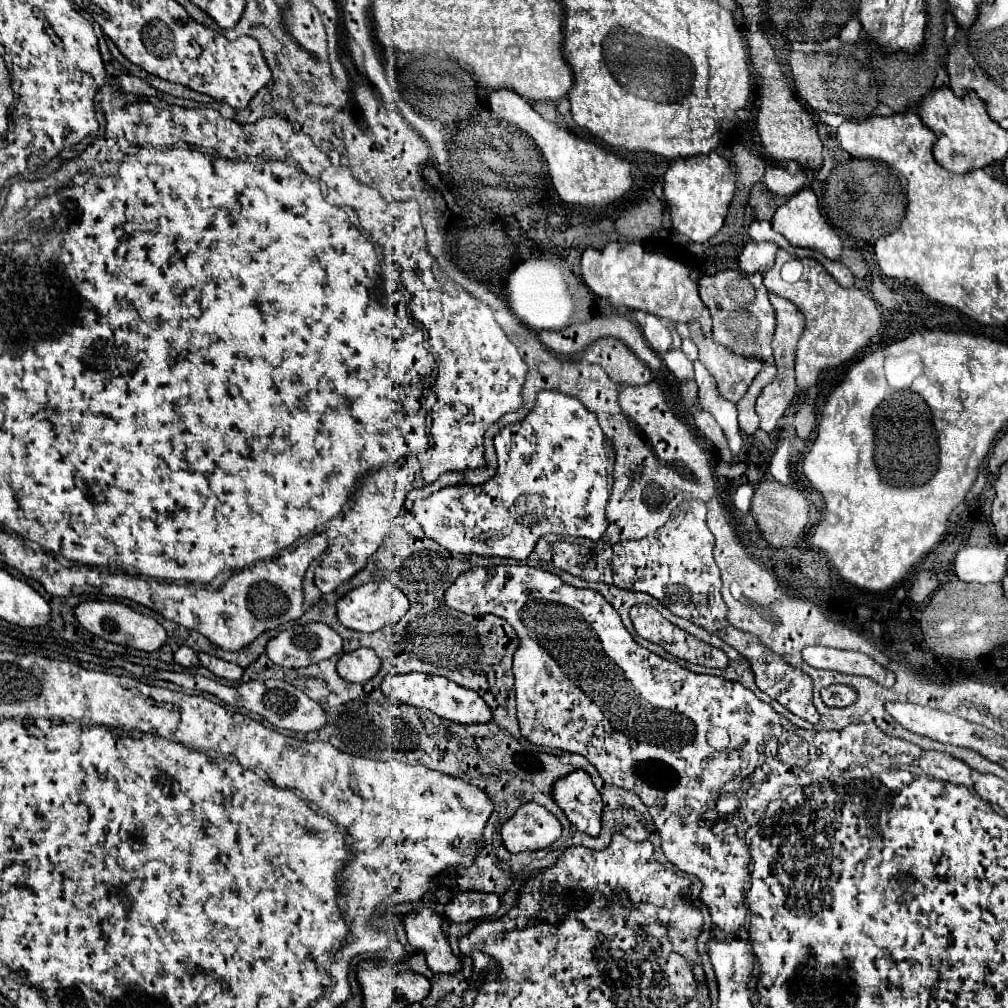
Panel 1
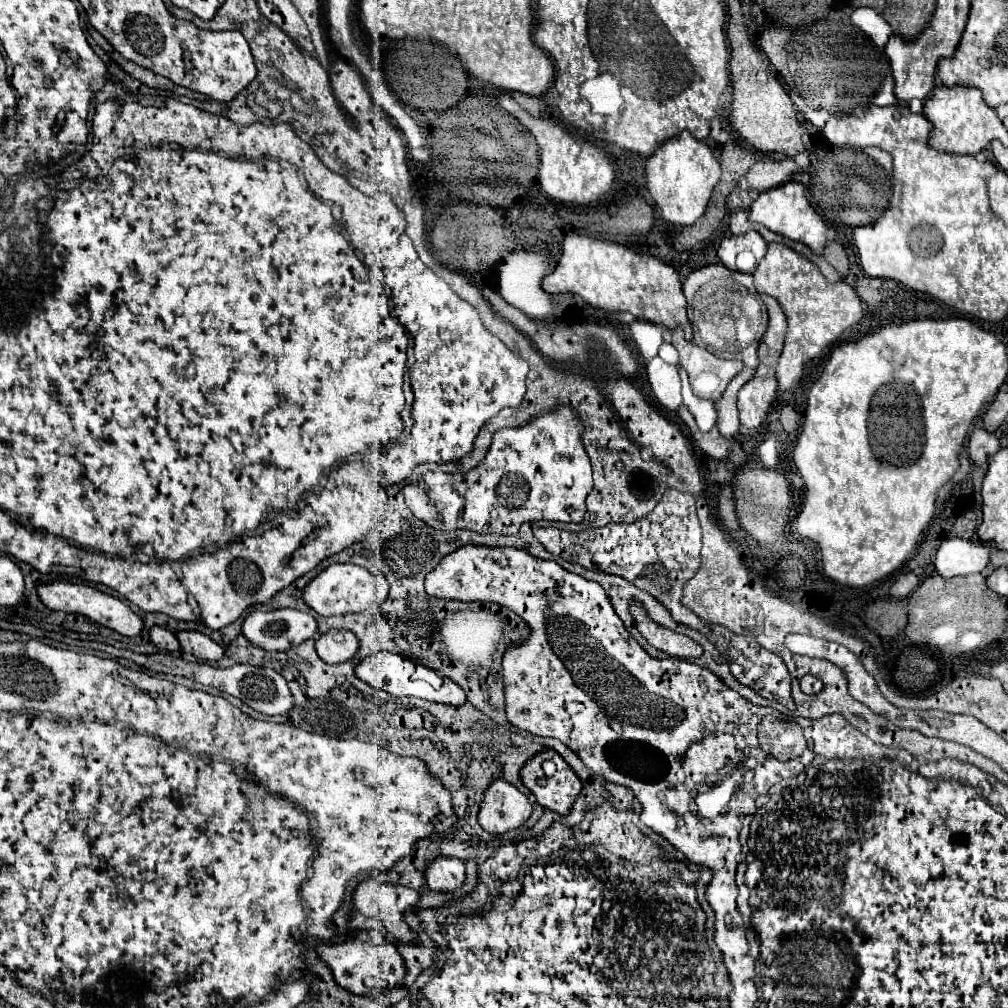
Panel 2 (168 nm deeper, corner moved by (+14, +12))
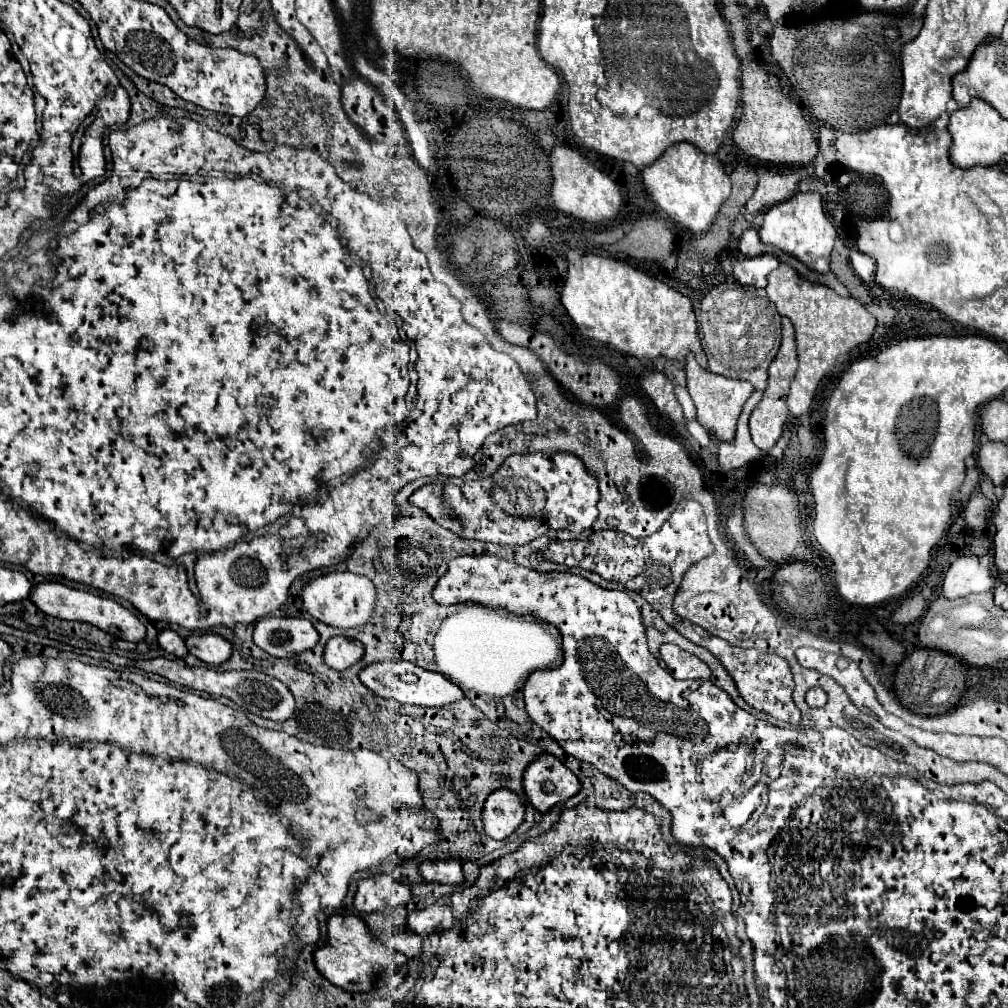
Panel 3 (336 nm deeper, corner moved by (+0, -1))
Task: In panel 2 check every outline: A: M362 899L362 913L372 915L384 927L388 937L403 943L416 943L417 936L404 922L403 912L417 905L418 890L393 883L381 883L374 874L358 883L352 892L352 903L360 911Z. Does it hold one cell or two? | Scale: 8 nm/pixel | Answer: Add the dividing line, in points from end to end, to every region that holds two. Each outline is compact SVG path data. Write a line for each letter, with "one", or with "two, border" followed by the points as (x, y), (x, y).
A: one

